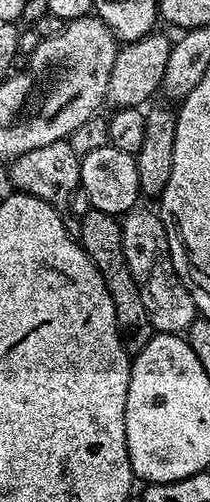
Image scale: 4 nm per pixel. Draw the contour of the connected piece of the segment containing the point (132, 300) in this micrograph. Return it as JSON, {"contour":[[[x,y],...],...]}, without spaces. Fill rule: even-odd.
{"contour":[[[93,209],[87,210],[87,212],[87,215],[81,216],[80,242],[82,250],[96,265],[96,269],[112,297],[112,305],[116,309],[116,325],[122,335],[122,343],[127,352],[137,353],[144,349],[144,345],[148,345],[150,336],[155,334],[155,330],[148,321],[148,309],[144,309],[144,301],[140,298],[140,289],[136,289],[136,281],[132,281],[128,261],[124,261],[121,222],[108,213],[100,213]]]}

